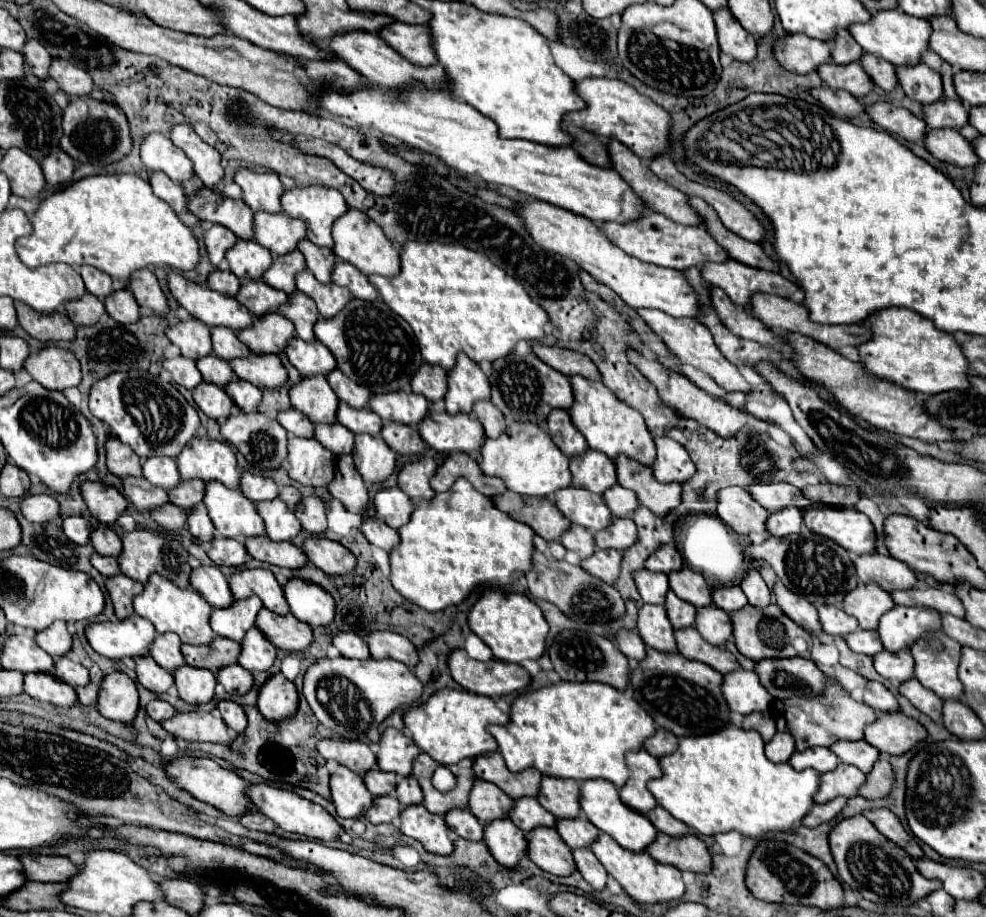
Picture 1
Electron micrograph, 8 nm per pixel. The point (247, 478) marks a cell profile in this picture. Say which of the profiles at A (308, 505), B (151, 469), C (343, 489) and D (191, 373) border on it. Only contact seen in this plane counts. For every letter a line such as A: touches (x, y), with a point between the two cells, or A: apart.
A: apart
B: apart
C: apart
D: apart

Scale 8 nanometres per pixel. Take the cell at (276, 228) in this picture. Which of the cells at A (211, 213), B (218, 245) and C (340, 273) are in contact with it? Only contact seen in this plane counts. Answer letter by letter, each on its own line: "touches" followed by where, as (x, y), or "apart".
A: touches (253, 226)
B: apart
C: apart

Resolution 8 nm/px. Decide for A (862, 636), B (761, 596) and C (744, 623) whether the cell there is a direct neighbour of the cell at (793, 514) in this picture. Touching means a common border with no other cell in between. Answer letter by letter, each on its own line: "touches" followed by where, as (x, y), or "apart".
A: apart
B: apart
C: apart

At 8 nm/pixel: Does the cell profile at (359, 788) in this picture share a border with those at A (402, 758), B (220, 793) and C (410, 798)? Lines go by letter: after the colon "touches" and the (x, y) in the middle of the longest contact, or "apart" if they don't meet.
A: apart
B: apart
C: apart

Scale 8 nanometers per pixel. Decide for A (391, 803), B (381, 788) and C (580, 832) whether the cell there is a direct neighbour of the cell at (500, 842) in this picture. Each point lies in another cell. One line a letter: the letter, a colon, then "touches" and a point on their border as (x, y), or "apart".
A: apart
B: apart
C: apart

